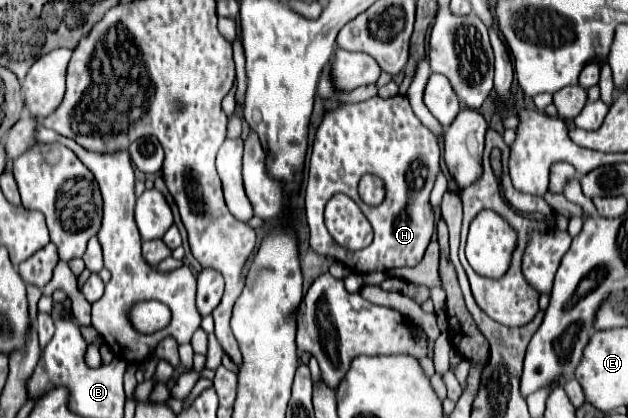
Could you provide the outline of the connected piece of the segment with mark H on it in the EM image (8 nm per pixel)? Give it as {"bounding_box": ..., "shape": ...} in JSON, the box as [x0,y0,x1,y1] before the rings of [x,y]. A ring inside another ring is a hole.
{"bounding_box":[306,95,440,273],"shape":[[[396,95],[392,99],[380,99],[372,97],[362,103],[354,105],[344,105],[338,107],[330,113],[326,113],[322,125],[318,127],[312,155],[310,155],[310,167],[308,167],[308,185],[306,185],[306,217],[310,225],[310,245],[316,253],[320,255],[332,255],[336,261],[344,263],[350,271],[354,273],[374,273],[374,271],[390,271],[396,267],[414,267],[420,263],[430,237],[434,235],[436,229],[436,217],[430,205],[430,191],[436,179],[436,173],[440,169],[440,145],[438,139],[420,123],[420,119],[414,115],[410,103],[406,101],[404,95]],[[364,173],[374,173],[380,179],[384,179],[386,185],[386,199],[378,207],[370,207],[362,203],[358,197],[358,181]],[[334,193],[344,193],[352,197],[362,213],[368,217],[372,229],[374,229],[374,241],[360,249],[360,251],[348,251],[342,249],[330,233],[326,233],[324,227],[324,205]]]}

